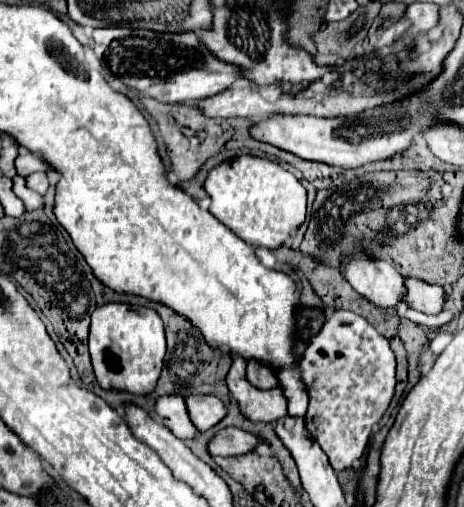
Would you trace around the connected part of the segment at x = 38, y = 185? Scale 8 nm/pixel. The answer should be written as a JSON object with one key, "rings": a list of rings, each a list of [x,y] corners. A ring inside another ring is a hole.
{"rings":[[[34,172],[30,176],[26,176],[26,186],[38,194],[46,194],[50,182],[48,182],[48,176],[46,172]]]}

